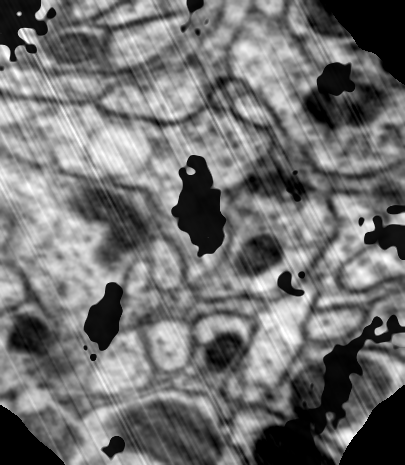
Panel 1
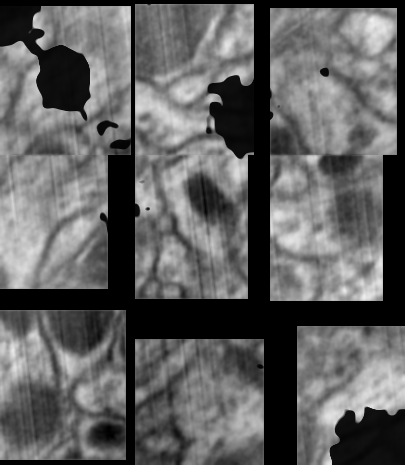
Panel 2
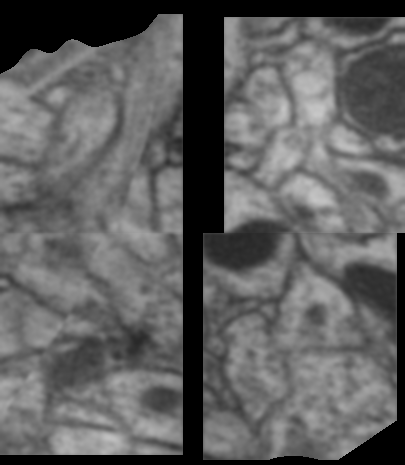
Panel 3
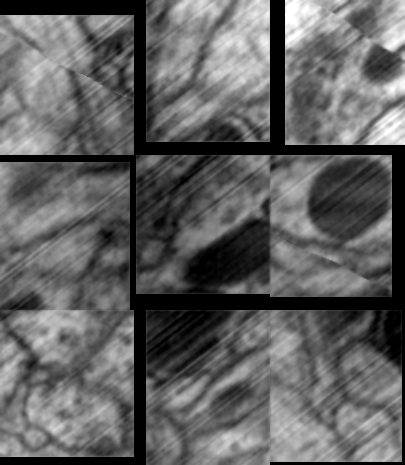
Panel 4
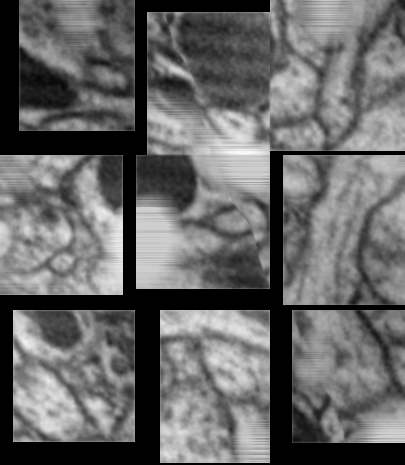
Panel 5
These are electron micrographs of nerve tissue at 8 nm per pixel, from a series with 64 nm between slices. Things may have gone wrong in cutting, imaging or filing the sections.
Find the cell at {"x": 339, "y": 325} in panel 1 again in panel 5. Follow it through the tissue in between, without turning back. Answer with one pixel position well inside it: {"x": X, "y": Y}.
{"x": 237, "y": 127}

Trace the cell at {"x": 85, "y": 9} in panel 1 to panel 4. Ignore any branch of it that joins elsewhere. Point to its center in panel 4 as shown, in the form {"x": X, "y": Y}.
{"x": 399, "y": 135}

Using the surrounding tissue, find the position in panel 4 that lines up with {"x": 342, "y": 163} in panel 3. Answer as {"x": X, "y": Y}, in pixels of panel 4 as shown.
{"x": 205, "y": 406}

